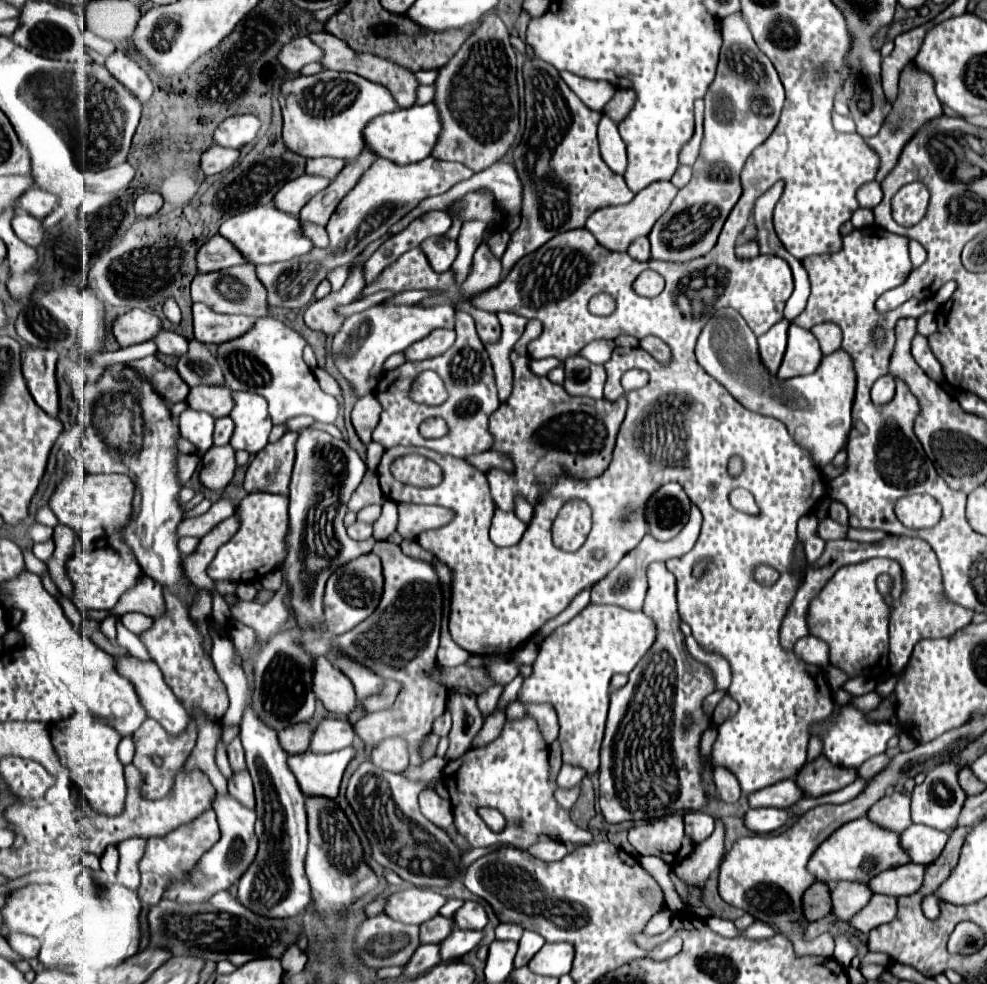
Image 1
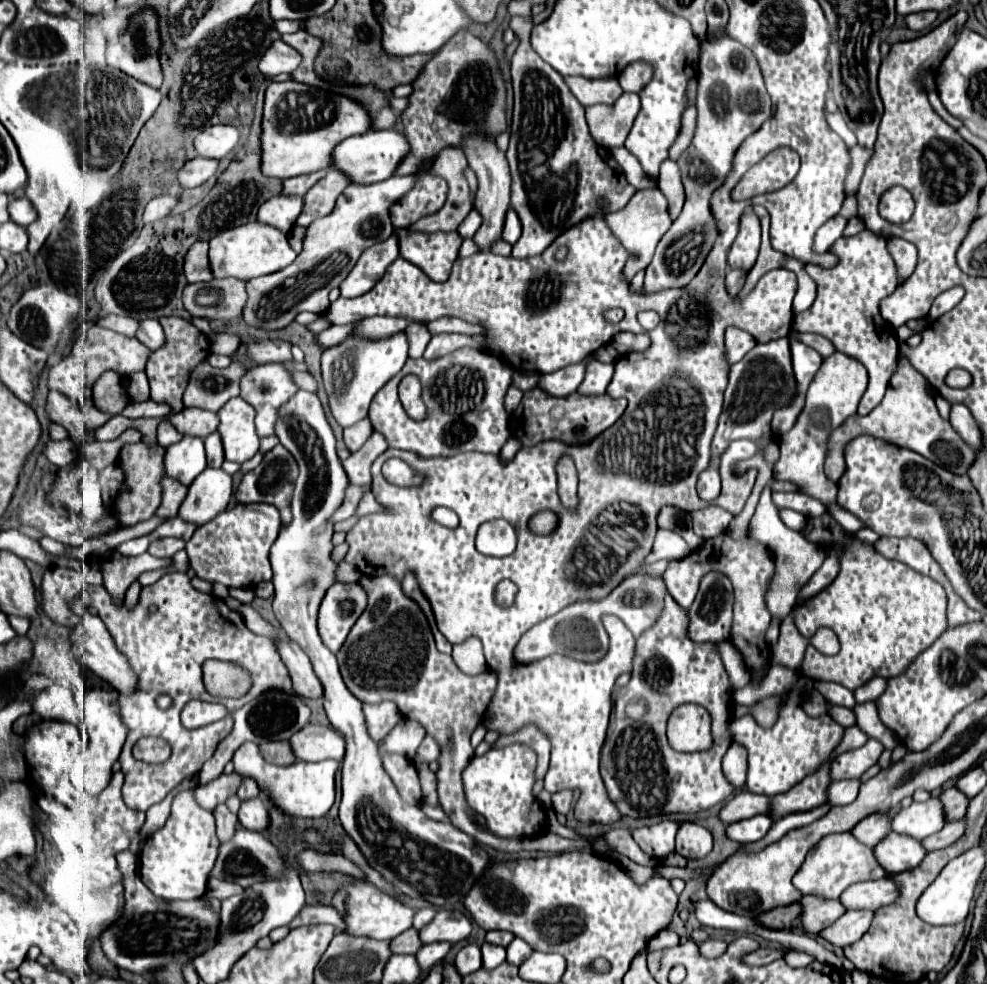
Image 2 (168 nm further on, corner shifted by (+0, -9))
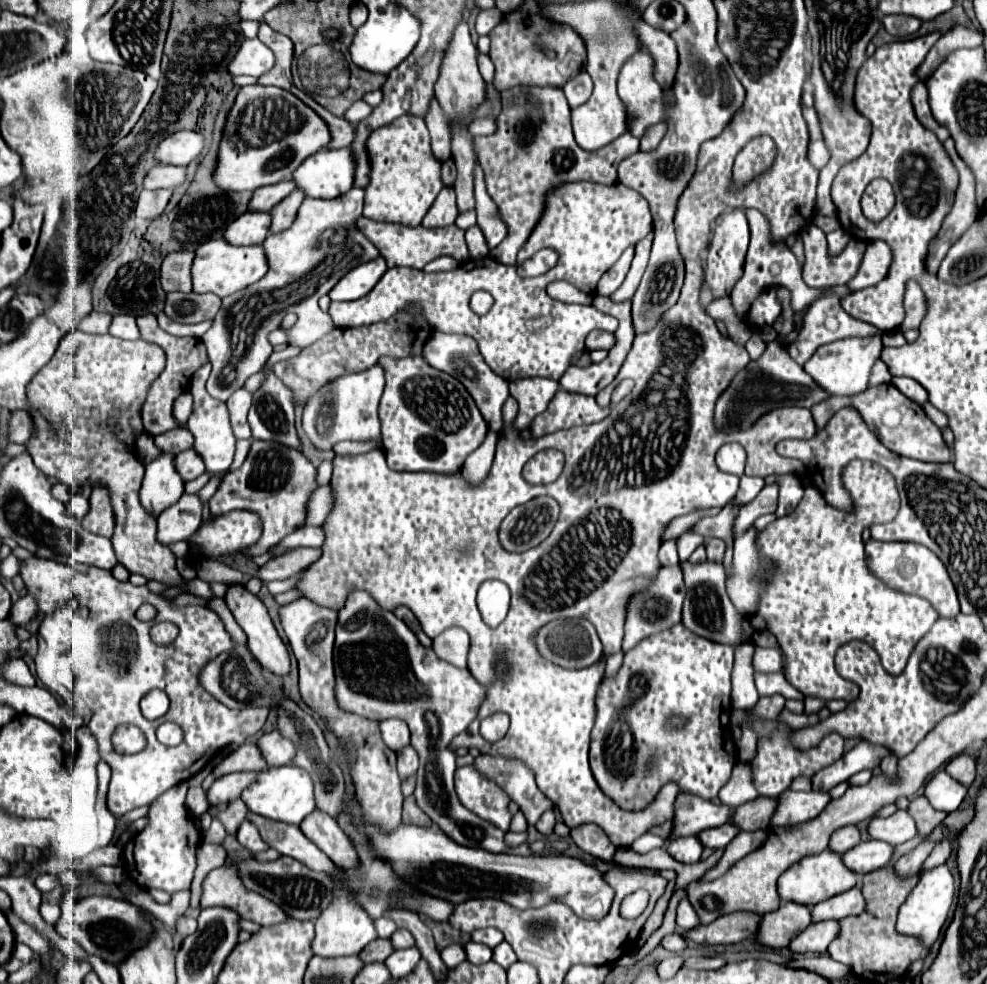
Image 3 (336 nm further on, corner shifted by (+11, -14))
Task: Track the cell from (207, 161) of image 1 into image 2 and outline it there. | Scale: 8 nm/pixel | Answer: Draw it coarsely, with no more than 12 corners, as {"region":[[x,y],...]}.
{"region":[[194,157],[178,171],[182,187],[206,183],[218,159]]}

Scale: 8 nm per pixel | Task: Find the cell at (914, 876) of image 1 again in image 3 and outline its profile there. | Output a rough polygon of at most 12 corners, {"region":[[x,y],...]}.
{"region":[[855,886],[811,906],[811,920],[839,920],[863,910],[863,894]]}

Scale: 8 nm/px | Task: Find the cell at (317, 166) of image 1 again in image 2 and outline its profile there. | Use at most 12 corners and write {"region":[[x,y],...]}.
{"region":[[326,171],[290,177],[284,195],[304,195],[326,175]]}

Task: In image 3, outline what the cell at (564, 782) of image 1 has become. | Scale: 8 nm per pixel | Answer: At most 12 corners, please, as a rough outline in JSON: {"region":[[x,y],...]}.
{"region":[[555,812],[547,814],[539,818],[535,824],[543,836],[553,834]]}

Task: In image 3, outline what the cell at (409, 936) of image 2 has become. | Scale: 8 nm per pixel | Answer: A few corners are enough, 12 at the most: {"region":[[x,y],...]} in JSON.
{"region":[[373,940],[359,958],[365,964],[383,962],[393,952],[389,940]]}

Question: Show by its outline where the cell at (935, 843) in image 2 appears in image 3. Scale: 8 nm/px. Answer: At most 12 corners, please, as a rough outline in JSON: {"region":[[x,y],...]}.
{"region":[[921,842],[893,866],[899,878],[917,876],[935,846]]}

